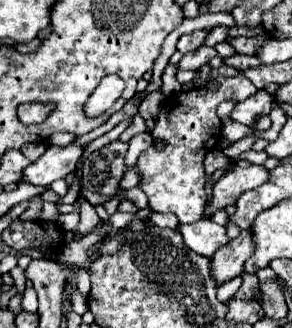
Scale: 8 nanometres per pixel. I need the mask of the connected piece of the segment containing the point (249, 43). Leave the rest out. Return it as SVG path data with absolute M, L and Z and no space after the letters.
M258 34L258 36L254 36L254 38L234 38L230 44L236 48L236 52L238 54L250 54L250 56L254 56L256 54L256 50L264 44L268 40L268 34Z

